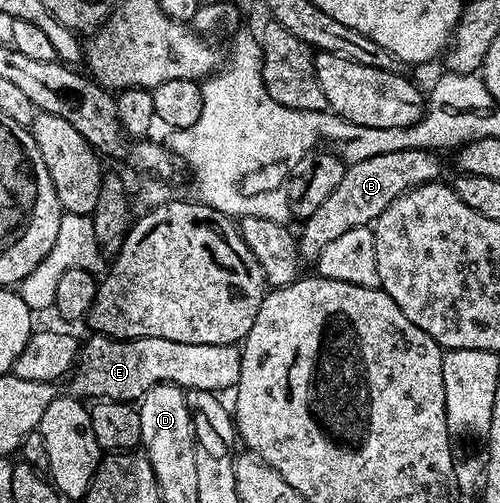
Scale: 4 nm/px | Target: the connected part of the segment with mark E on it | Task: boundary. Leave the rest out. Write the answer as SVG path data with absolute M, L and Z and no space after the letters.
M92 335L88 342L81 344L80 356L67 382L67 392L77 399L92 397L136 403L155 385L179 385L185 391L232 391L240 382L240 350L239 344L174 343L174 339L157 337L120 341L117 337Z

